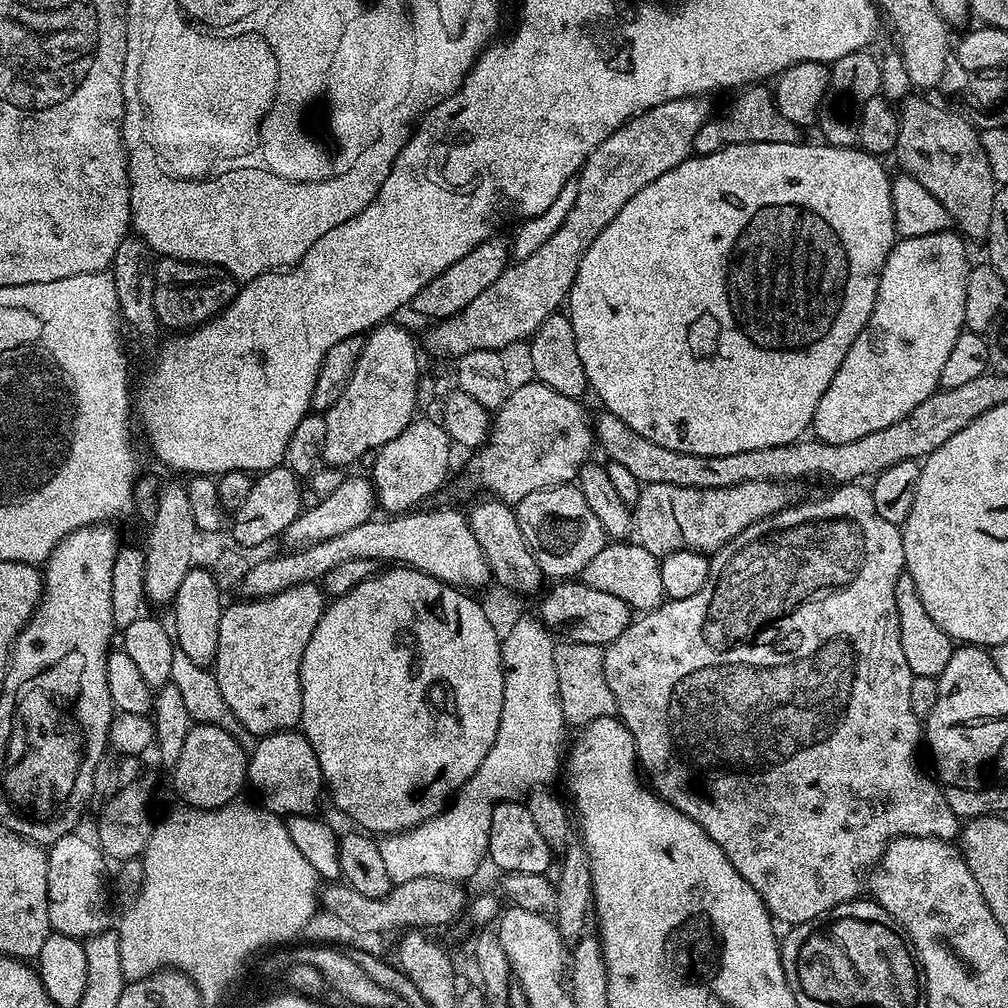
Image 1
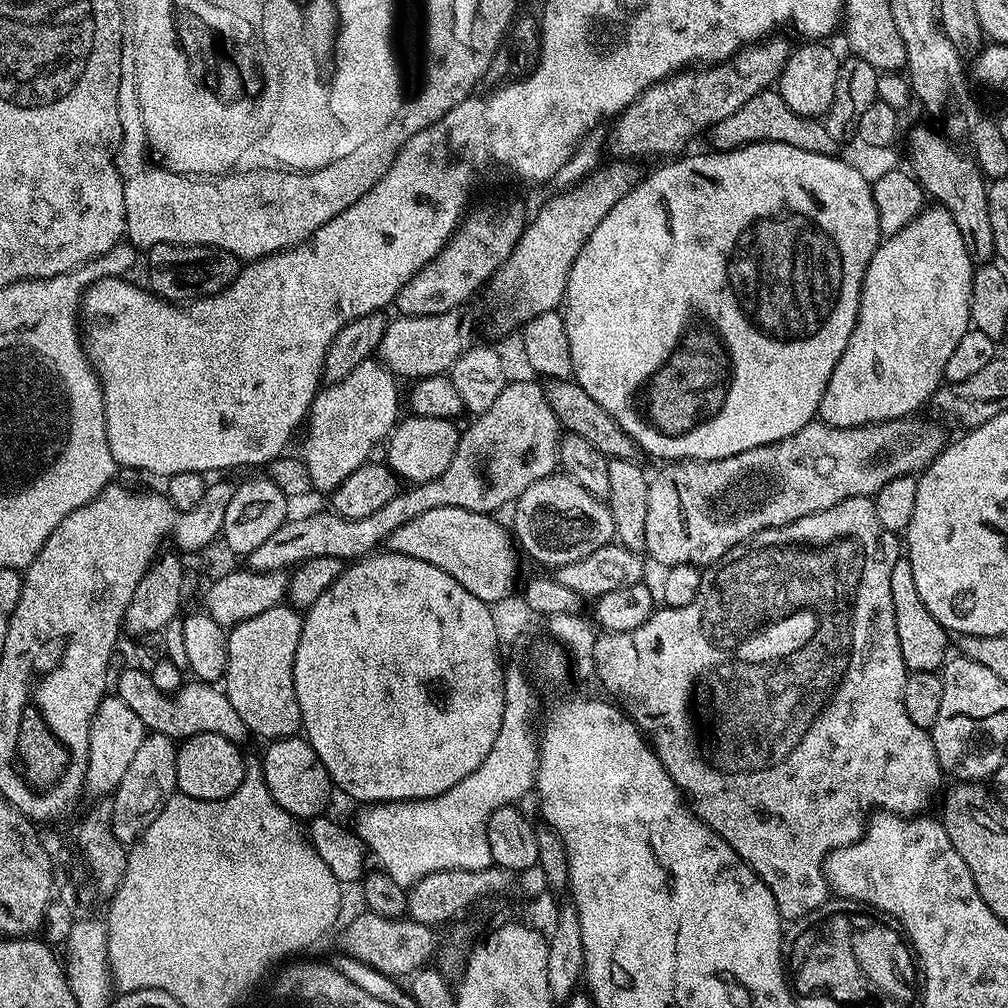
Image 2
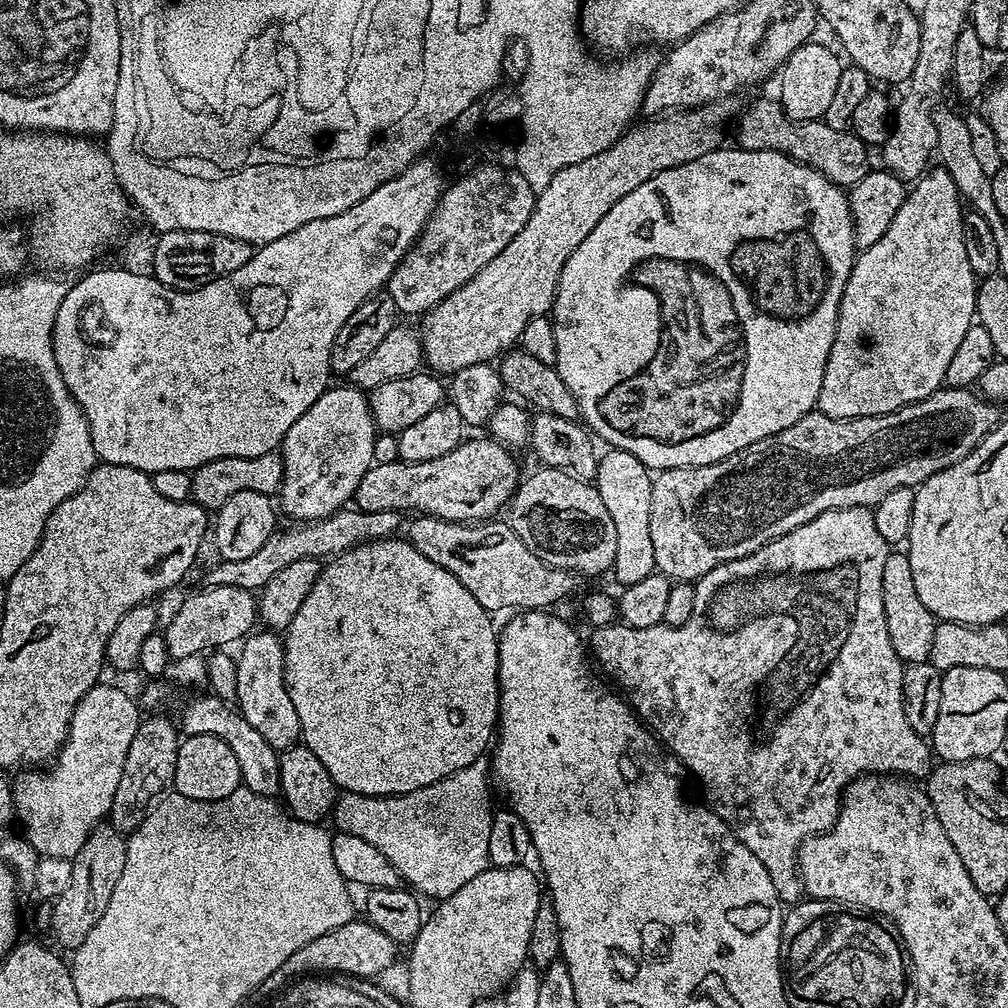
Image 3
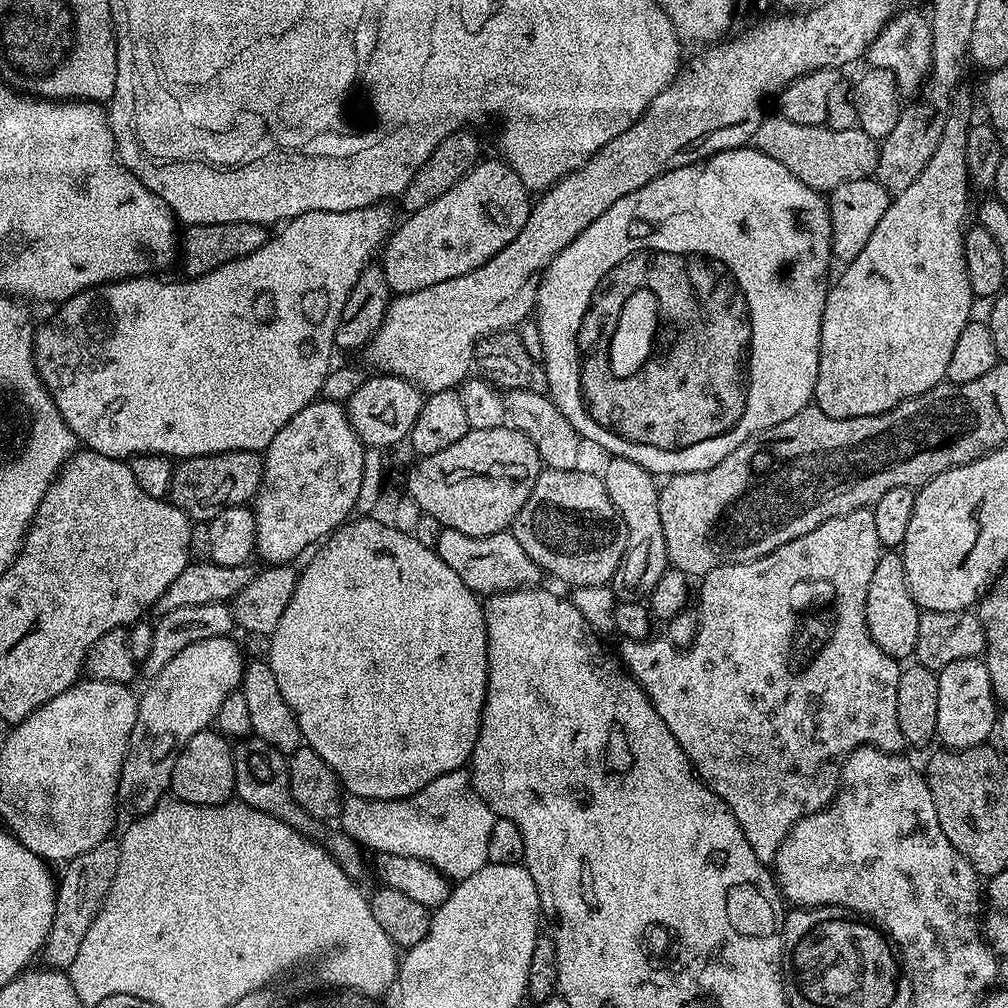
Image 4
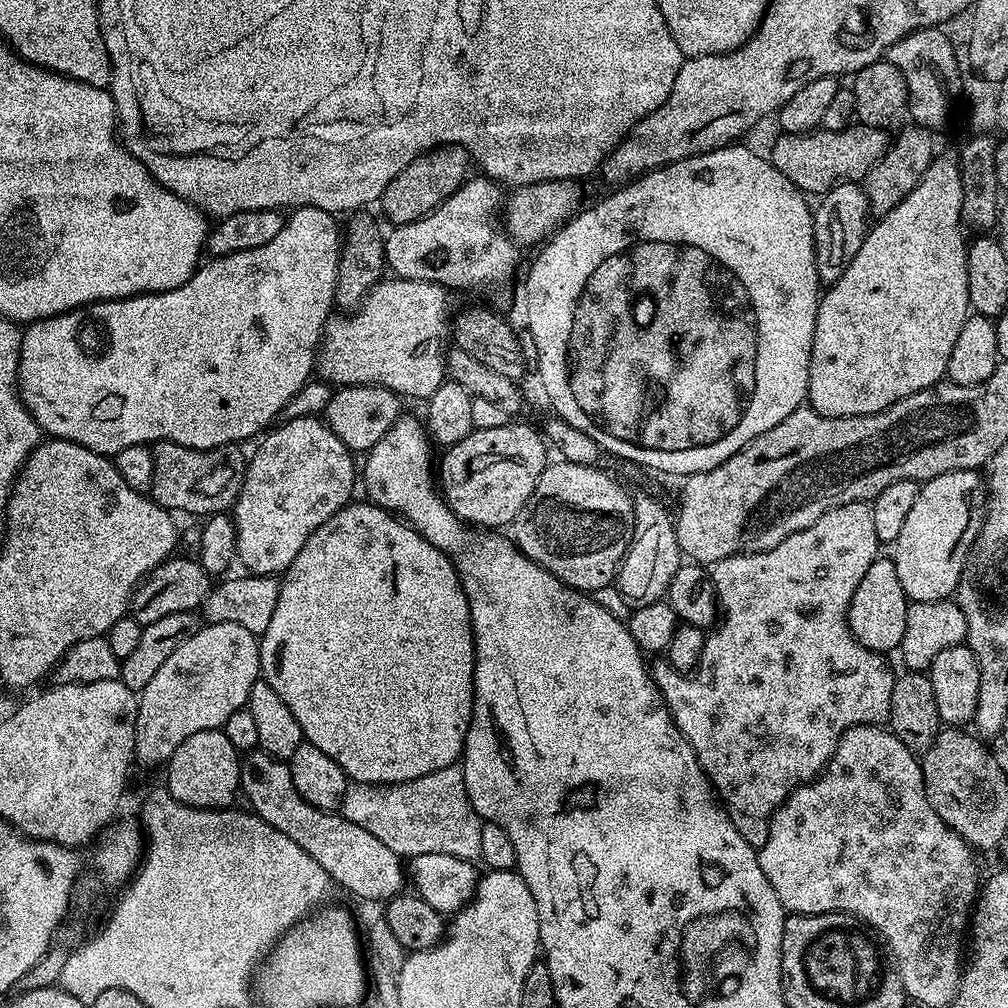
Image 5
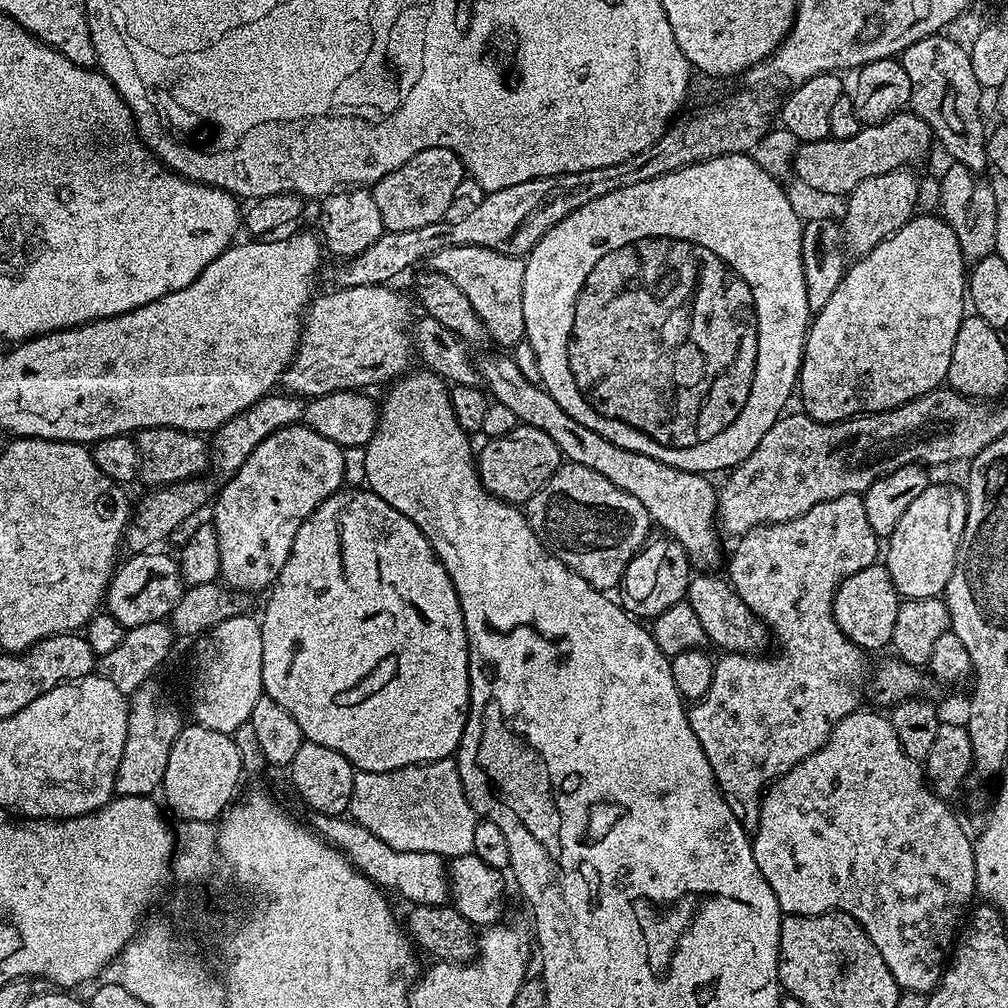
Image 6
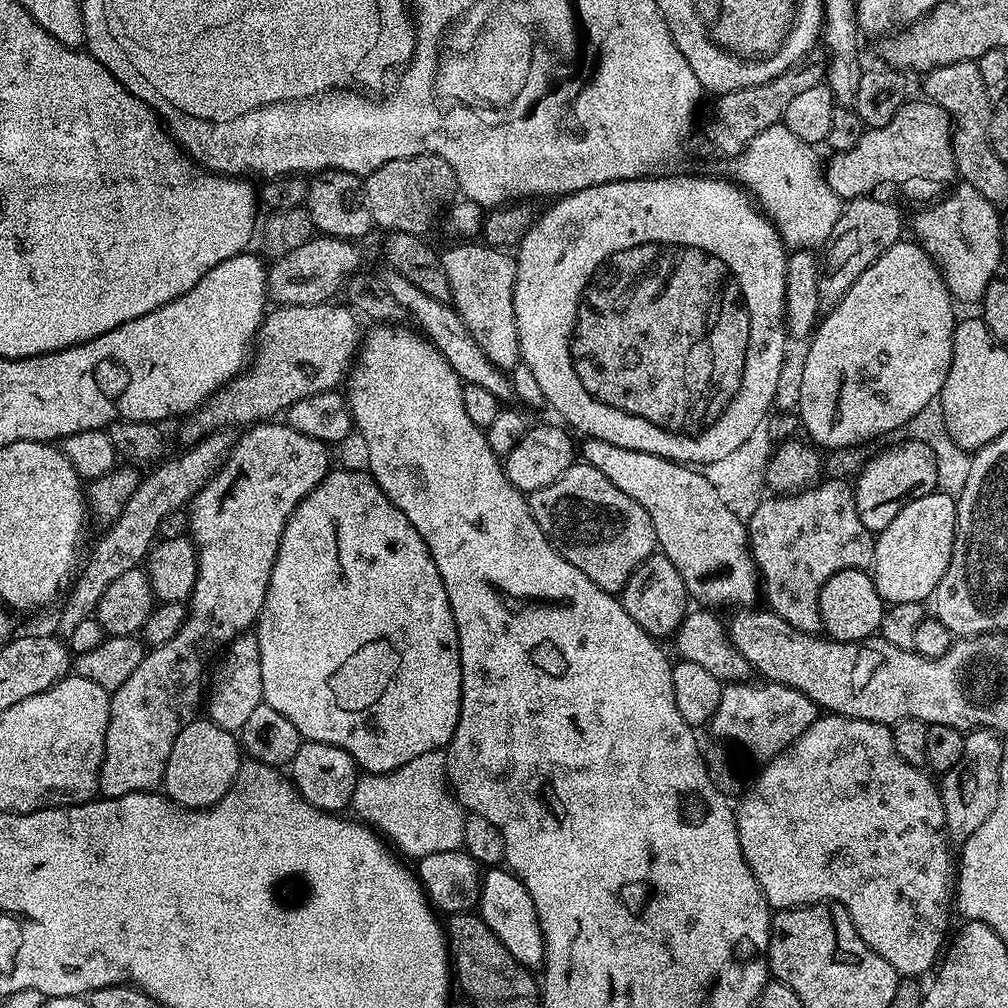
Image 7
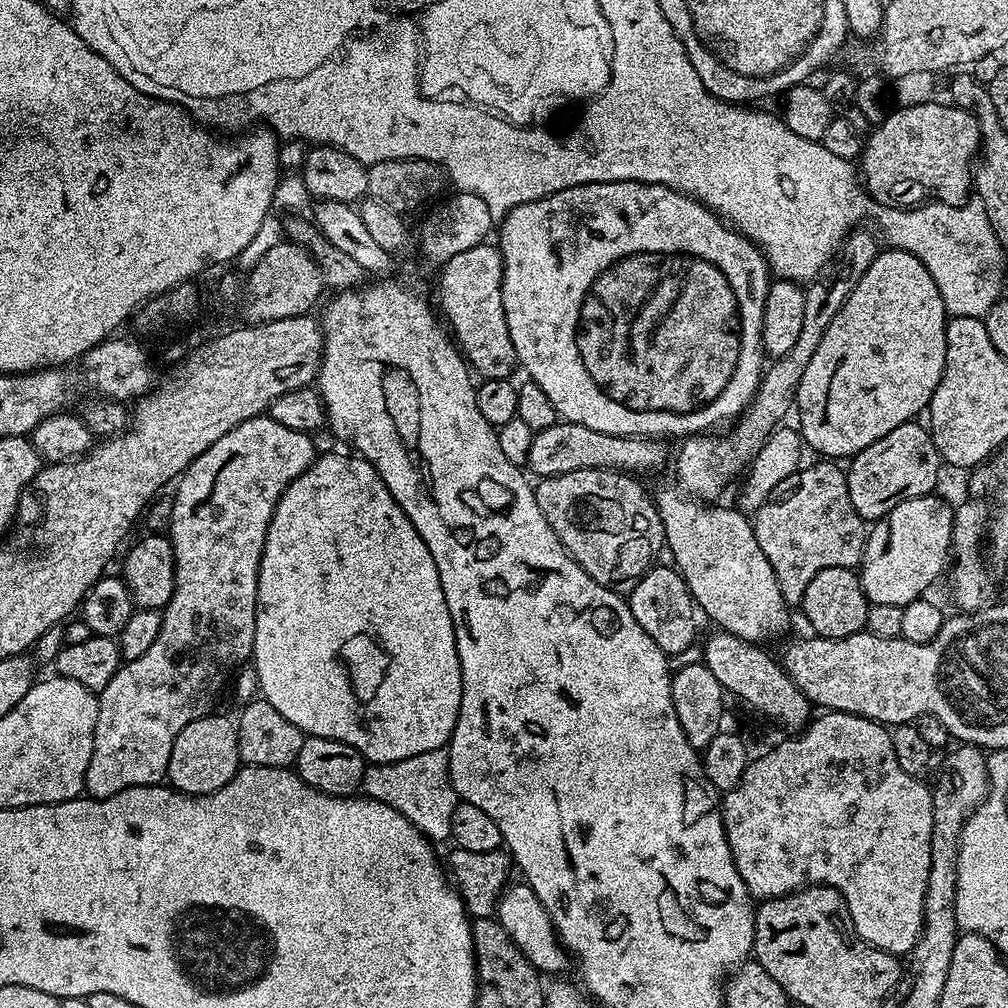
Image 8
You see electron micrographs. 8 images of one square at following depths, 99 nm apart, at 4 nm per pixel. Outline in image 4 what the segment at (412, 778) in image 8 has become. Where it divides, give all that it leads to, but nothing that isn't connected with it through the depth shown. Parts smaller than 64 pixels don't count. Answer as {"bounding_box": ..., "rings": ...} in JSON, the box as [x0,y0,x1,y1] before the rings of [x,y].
{"bounding_box":[338,768,496,882],"rings":[[[464,768],[454,770],[450,774],[442,774],[442,778],[434,778],[422,790],[410,794],[401,800],[371,800],[361,796],[345,795],[340,805],[338,824],[341,824],[343,835],[351,837],[361,849],[372,848],[373,853],[402,854],[410,858],[424,860],[439,868],[449,881],[457,882],[477,873],[488,863],[490,850],[490,830],[494,830],[496,813],[482,802],[482,798],[474,790],[472,777]]]}

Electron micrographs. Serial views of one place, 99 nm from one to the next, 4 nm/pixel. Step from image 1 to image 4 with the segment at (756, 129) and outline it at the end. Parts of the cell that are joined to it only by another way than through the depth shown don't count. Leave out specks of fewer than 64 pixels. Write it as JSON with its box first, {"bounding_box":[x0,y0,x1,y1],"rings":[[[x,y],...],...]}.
{"bounding_box":[754,114,880,194],"rings":[[[779,114],[765,115],[764,121],[756,131],[754,147],[759,152],[765,152],[770,158],[774,158],[774,162],[782,162],[782,166],[786,166],[786,170],[790,170],[790,174],[794,174],[798,182],[806,182],[806,186],[821,194],[831,193],[832,189],[837,188],[842,182],[869,179],[875,173],[876,163],[880,157],[877,141],[858,126],[850,130],[834,130],[822,124],[798,126],[798,122],[790,122],[785,116]]]}

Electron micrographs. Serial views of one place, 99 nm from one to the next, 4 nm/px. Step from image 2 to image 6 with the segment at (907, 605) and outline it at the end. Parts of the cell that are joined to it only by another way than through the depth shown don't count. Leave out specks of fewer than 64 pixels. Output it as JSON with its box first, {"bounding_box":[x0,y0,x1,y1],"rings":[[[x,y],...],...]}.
{"bounding_box":[832,563,901,649],"rings":[[[883,563],[871,564],[858,570],[858,574],[850,574],[850,578],[837,586],[832,598],[834,622],[838,622],[838,630],[842,630],[842,634],[846,634],[846,638],[850,638],[850,642],[857,644],[860,649],[887,649],[892,643],[894,621],[898,618],[901,599]]]}

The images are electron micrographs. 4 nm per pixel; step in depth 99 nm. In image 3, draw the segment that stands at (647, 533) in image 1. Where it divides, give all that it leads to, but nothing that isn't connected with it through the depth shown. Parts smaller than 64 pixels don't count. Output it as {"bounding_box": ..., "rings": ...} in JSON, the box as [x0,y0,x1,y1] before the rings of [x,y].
{"bounding_box":[650,386,1002,582],"rings":[[[942,386],[934,394],[922,398],[910,406],[902,406],[890,414],[881,416],[832,420],[819,410],[813,410],[802,418],[798,418],[798,422],[794,422],[794,426],[786,426],[786,430],[778,430],[778,434],[774,434],[770,438],[762,438],[762,442],[754,442],[713,464],[694,466],[693,468],[665,468],[657,471],[652,477],[652,493],[650,494],[650,542],[654,545],[656,572],[668,577],[673,582],[695,582],[720,564],[754,554],[754,550],[766,546],[774,538],[782,538],[782,534],[790,534],[790,530],[798,530],[798,526],[818,518],[818,514],[826,514],[831,508],[875,509],[876,504],[882,502],[882,498],[886,498],[886,494],[890,494],[890,490],[916,488],[926,478],[938,474],[938,470],[946,470],[950,466],[954,466],[954,462],[966,458],[966,454],[970,454],[970,450],[979,446],[982,438],[986,438],[986,434],[1000,423],[1002,416],[1001,413],[996,413],[996,408],[995,403],[974,394],[972,388]]]}

